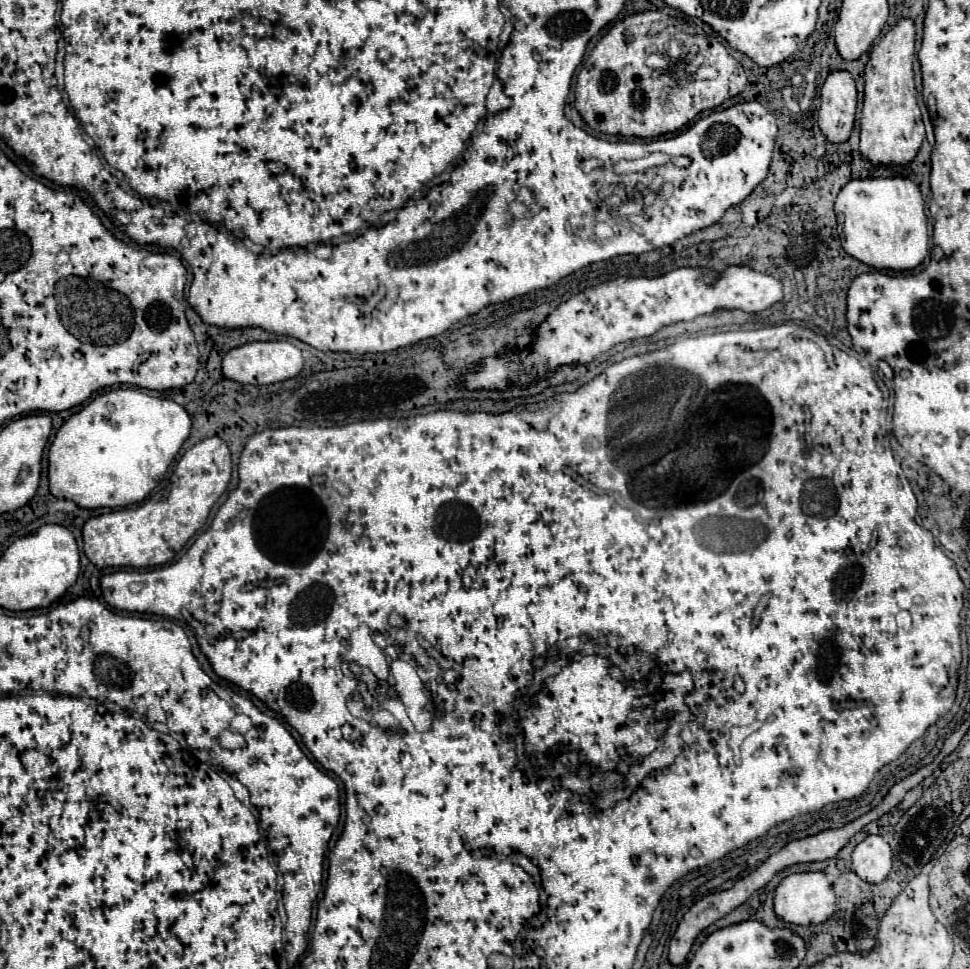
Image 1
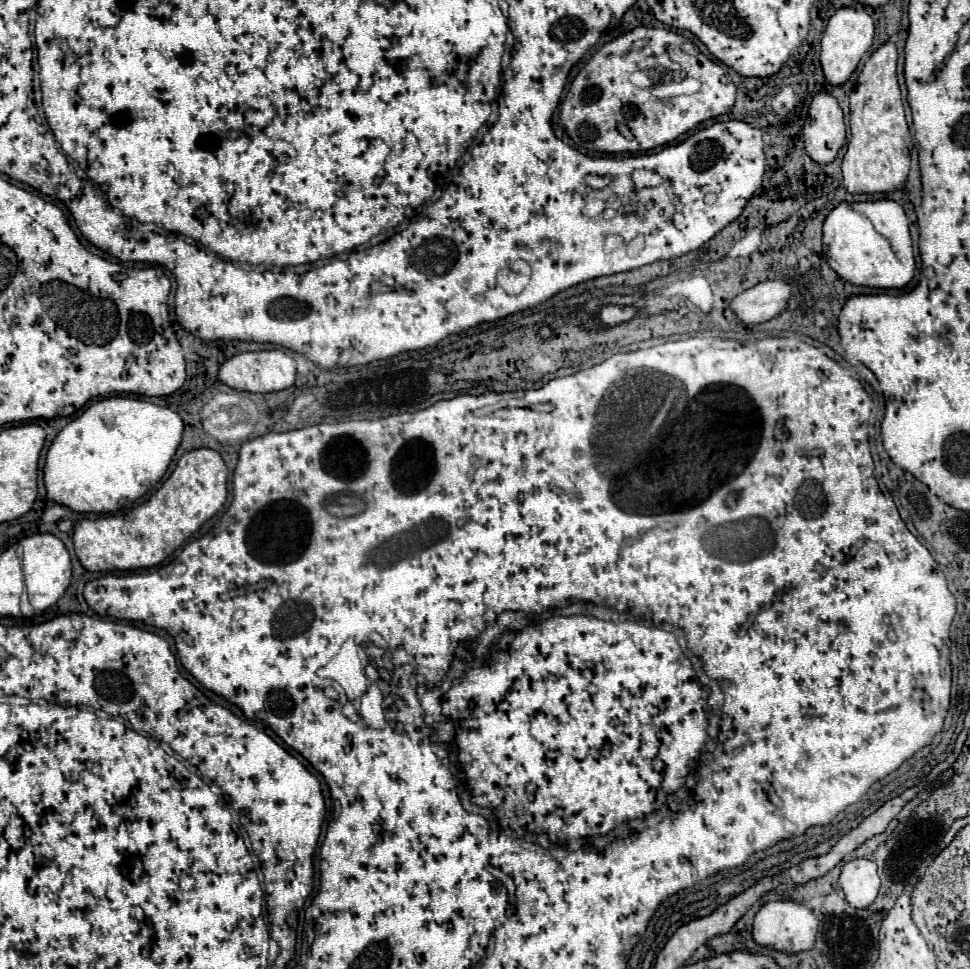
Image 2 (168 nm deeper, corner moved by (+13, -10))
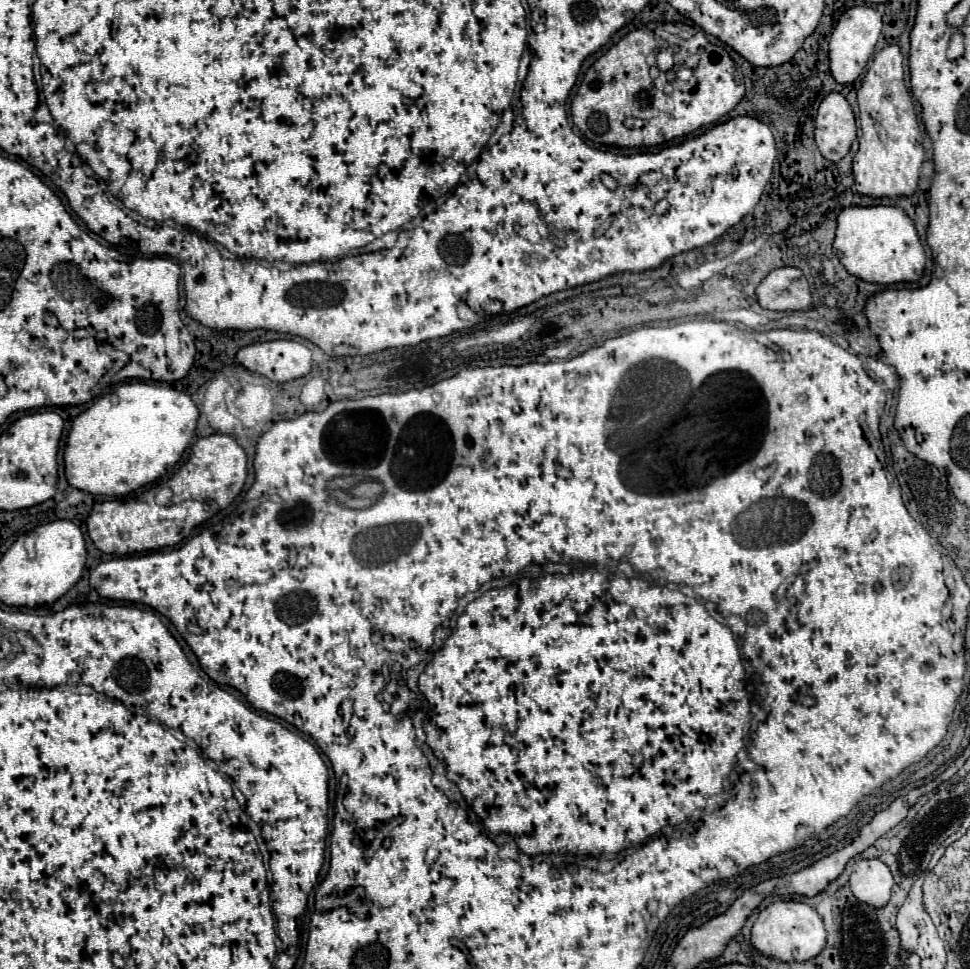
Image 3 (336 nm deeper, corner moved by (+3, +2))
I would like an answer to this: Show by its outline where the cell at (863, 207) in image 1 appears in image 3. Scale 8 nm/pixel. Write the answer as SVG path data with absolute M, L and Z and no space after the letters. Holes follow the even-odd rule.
M850 207L838 215L834 253L846 271L868 283L914 283L924 275L926 255L912 219L898 207Z

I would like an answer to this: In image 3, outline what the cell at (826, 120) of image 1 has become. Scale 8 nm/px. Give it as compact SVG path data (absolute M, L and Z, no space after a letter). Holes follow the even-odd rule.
M830 93L824 97L816 115L814 139L820 153L832 163L848 155L856 141L856 119L844 95Z

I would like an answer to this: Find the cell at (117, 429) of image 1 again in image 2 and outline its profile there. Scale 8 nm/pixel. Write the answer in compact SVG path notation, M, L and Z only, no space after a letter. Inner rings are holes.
M108 397L108 399L100 399L96 403L92 403L82 415L78 415L76 419L72 419L52 441L48 453L46 453L46 463L44 463L44 487L46 487L46 497L58 505L64 505L76 513L116 513L122 509L130 509L142 495L146 495L150 489L156 487L156 483L162 479L162 475L166 473L178 445L182 439L182 419L178 413L174 413L168 407L160 407L148 401L140 401L140 399L132 399L132 397Z

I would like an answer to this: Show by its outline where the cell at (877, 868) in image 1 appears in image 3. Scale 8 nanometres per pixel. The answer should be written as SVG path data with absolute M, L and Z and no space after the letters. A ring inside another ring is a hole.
M862 859L854 863L850 889L858 901L880 909L890 901L892 883L892 873L880 859Z

